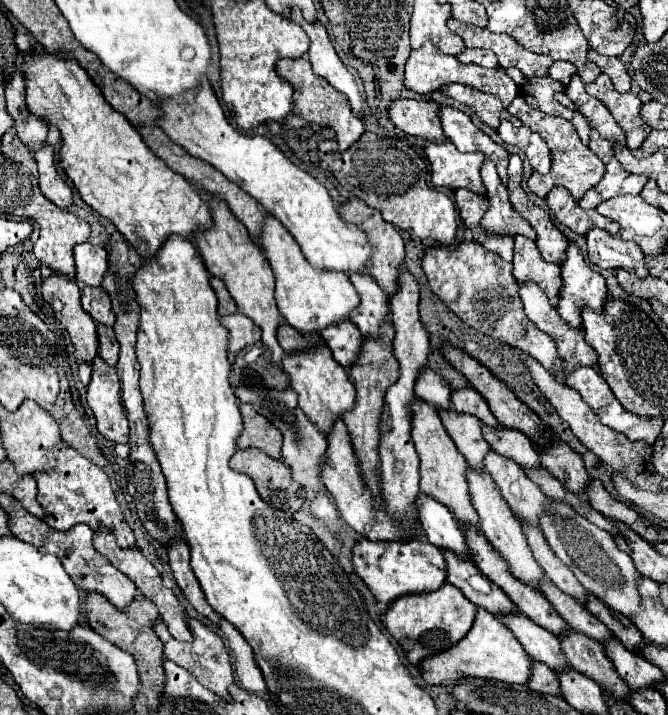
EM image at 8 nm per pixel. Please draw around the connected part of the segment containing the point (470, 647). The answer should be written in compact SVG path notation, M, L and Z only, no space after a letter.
M477 608L471 632L467 632L467 636L459 644L455 644L455 648L449 648L447 652L439 652L439 656L429 656L427 660L423 660L419 664L419 670L427 684L447 682L453 686L463 678L489 678L507 684L527 684L531 676L531 658L507 626L503 626L489 612L483 612L483 608Z

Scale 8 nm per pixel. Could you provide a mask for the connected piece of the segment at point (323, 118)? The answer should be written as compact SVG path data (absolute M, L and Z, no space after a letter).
M283 58L283 60L277 62L275 70L277 70L277 74L281 78L285 78L293 86L293 112L297 116L305 118L309 124L333 128L335 134L337 134L339 150L347 150L353 142L359 140L359 136L363 134L363 122L361 122L361 118L353 116L347 96L343 96L335 88L331 88L331 84L327 84L327 80L323 80L321 76L313 74L311 62L307 58L295 58L295 60Z

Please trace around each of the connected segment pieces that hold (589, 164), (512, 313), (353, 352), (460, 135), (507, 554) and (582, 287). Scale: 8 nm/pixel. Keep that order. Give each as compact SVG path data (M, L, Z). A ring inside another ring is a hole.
M517 96L517 98L507 106L507 112L509 112L511 116L519 118L519 120L521 120L525 126L529 126L531 130L535 130L535 132L547 142L547 146L549 146L549 150L551 150L551 158L553 158L553 162L551 162L551 172L549 172L547 176L531 174L531 178L527 180L527 188L529 188L533 194L545 198L553 186L563 186L563 188L567 188L567 190L571 192L573 200L579 202L579 200L583 198L583 194L585 194L589 188L593 188L593 186L603 178L603 172L605 172L603 162L601 162L587 146L583 146L583 142L579 140L577 130L573 128L571 122L567 122L567 120L563 120L563 118L547 116L547 114L535 110L535 108L531 108L531 106L523 100L523 96Z
M461 242L457 248L429 248L421 260L423 272L429 280L431 290L471 328L493 336L513 348L531 354L553 372L553 362L557 358L555 340L541 332L523 312L523 302L519 298L519 282L511 276L513 264L505 262L501 256L485 250L475 242Z
M343 320L343 324L331 324L331 328L325 328L321 336L339 364L349 368L355 362L363 342L363 334L359 332L359 328L355 328L353 322Z
M441 108L441 124L445 136L459 148L459 152L483 152L487 158L491 158L497 166L499 178L503 184L507 184L507 164L509 154L499 144L495 144L487 134L483 134L467 114L463 114L457 108Z
M467 468L467 484L469 484L469 492L471 492L471 502L475 504L475 510L479 512L481 530L487 536L487 540L507 560L513 576L517 576L519 580L523 580L525 584L529 584L533 588L539 588L539 580L545 576L545 572L535 562L531 548L521 532L519 520L515 520L515 516L511 516L511 508L507 508L507 502L503 500L503 496L499 496L499 488L495 488L495 482L491 480L491 476L487 476L487 470L483 468L483 472L471 472L471 468Z
M571 242L567 248L567 260L561 266L561 278L563 286L557 312L569 326L581 328L581 312L585 308L599 314L603 312L603 306L609 298L605 278L585 264L583 254L575 242Z

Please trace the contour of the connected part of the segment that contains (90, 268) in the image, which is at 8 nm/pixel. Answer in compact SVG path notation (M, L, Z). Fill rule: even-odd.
M85 242L77 244L73 252L77 264L77 282L83 282L87 286L101 286L107 272L107 250L103 246Z

